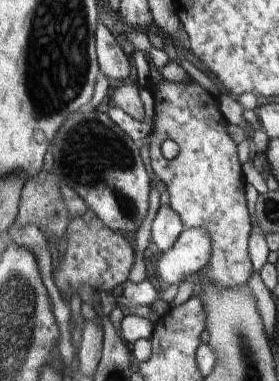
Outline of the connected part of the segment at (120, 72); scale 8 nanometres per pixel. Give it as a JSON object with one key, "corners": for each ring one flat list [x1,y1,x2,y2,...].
{"corners":[[98,24,95,43,99,69,112,83,122,83,129,77,131,65,117,38,105,25]]}

